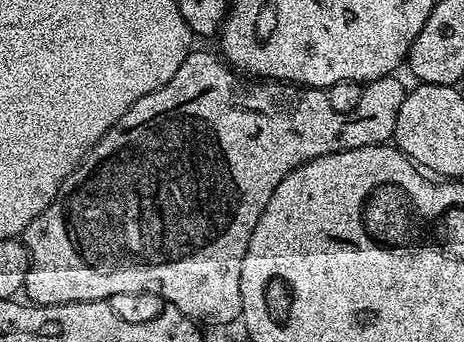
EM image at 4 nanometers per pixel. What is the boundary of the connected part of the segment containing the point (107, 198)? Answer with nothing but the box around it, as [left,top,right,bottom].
[23,51,407,325]

